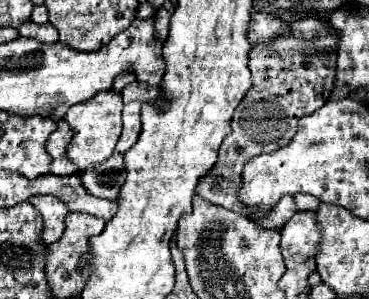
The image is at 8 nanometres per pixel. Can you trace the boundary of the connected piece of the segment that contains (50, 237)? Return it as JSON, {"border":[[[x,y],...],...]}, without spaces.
{"border":[[[37,195],[37,197],[31,197],[29,201],[43,215],[43,221],[45,221],[43,241],[47,245],[59,241],[61,235],[65,233],[65,217],[69,213],[69,207],[61,199],[53,197],[53,195]]]}

